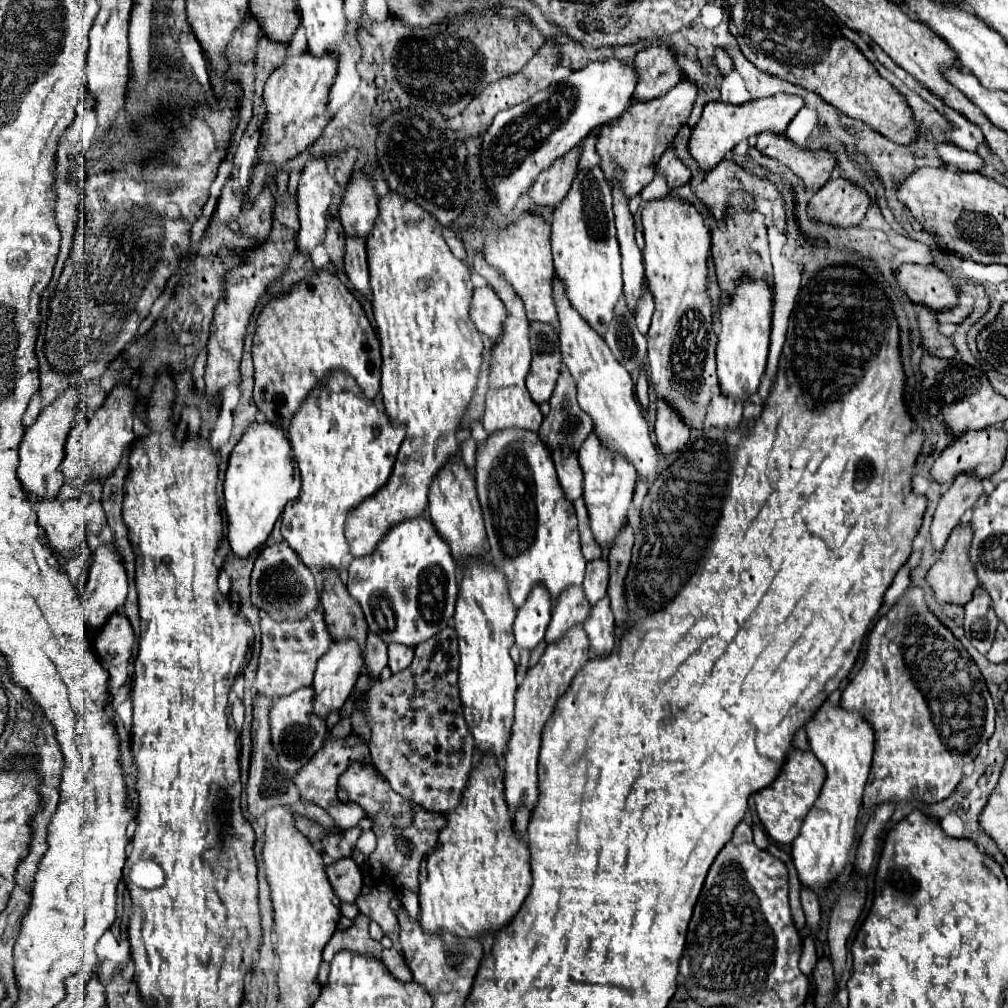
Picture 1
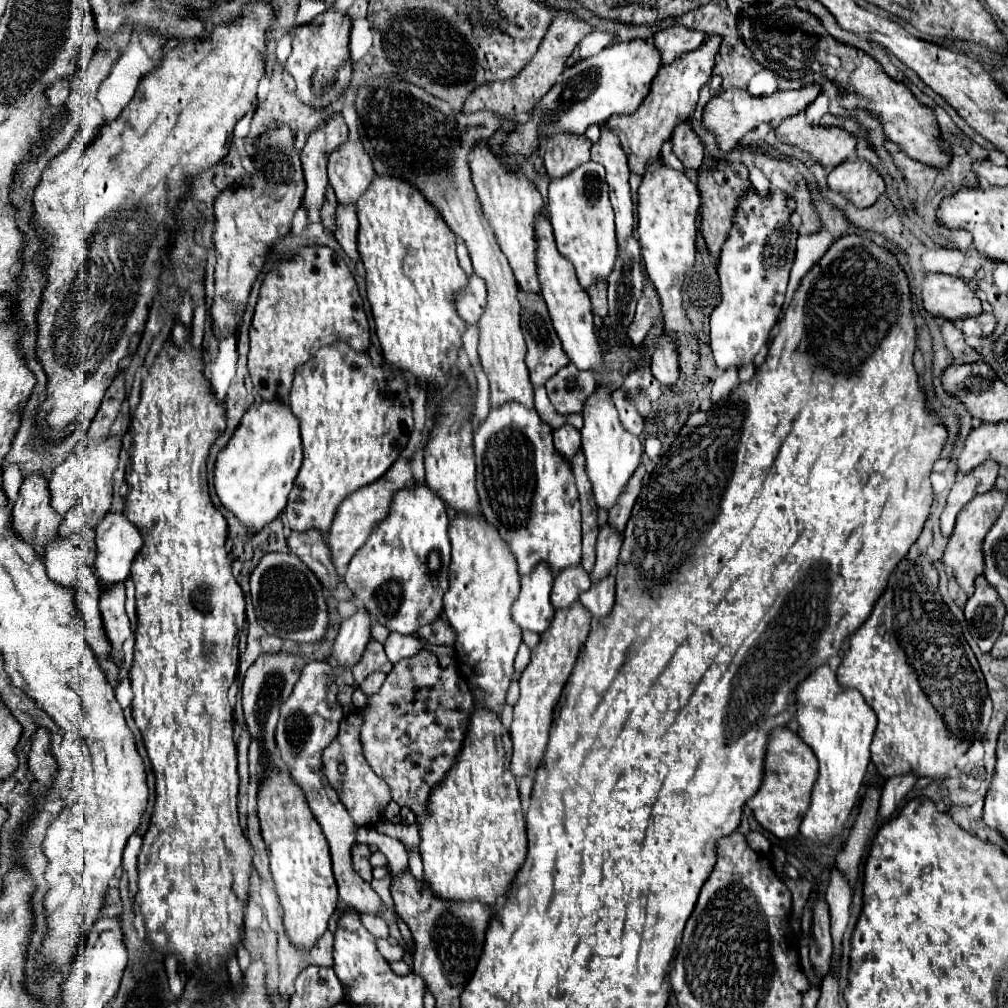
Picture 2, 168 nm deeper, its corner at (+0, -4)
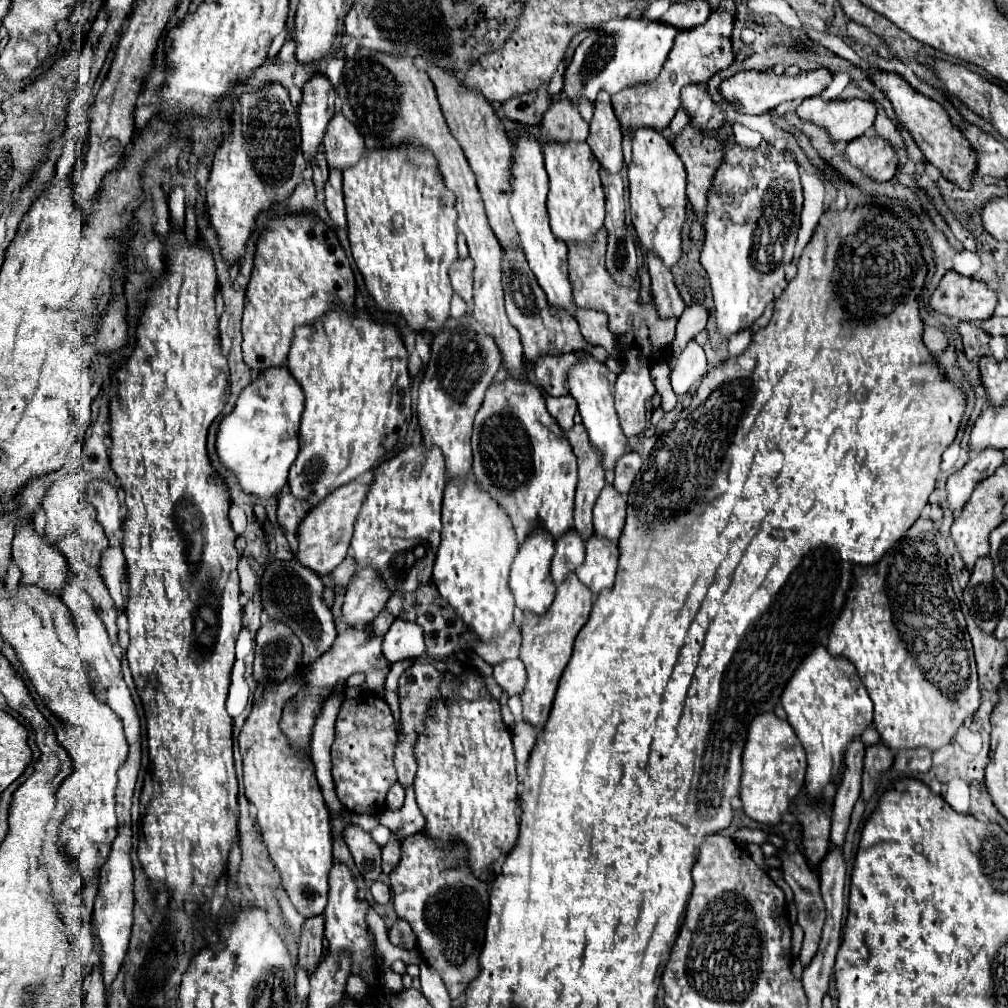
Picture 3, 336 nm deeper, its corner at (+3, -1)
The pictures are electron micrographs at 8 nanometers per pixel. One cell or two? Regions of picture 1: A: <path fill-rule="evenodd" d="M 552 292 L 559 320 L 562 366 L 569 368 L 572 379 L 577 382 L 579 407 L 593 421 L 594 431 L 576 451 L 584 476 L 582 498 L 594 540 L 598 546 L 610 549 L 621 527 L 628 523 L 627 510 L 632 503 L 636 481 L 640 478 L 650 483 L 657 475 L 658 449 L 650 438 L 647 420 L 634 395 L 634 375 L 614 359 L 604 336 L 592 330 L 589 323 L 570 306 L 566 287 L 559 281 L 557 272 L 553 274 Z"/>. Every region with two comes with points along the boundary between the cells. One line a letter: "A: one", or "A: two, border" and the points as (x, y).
A: two, border (594, 431), (597, 438), (607, 448), (614, 453), (621, 454), (634, 467), (638, 478)

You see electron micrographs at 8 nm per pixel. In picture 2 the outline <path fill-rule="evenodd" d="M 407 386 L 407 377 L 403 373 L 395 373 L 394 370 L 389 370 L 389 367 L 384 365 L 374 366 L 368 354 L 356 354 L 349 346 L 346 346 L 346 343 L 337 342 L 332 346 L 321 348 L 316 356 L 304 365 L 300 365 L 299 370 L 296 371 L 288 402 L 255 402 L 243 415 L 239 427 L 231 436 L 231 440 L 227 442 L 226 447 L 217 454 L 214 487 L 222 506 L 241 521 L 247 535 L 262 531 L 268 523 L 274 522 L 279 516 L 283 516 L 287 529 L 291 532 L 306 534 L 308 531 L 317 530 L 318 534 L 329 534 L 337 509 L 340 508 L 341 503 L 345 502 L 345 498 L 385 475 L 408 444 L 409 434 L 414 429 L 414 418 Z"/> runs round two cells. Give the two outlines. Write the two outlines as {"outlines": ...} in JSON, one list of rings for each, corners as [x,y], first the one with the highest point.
{"outlines":[[[[342,342],[321,348],[309,362],[300,365],[288,405],[299,423],[303,462],[283,514],[288,530],[298,534],[311,530],[329,534],[337,509],[345,498],[377,481],[393,466],[414,429],[413,407],[407,386],[407,377],[403,373],[395,373],[384,365],[374,366],[368,354],[356,354]]],[[[255,402],[245,415],[226,447],[217,454],[214,470],[214,487],[222,506],[243,524],[247,535],[262,531],[268,523],[283,516],[290,493],[303,462],[302,441],[297,417],[292,414],[288,402]]]]}

